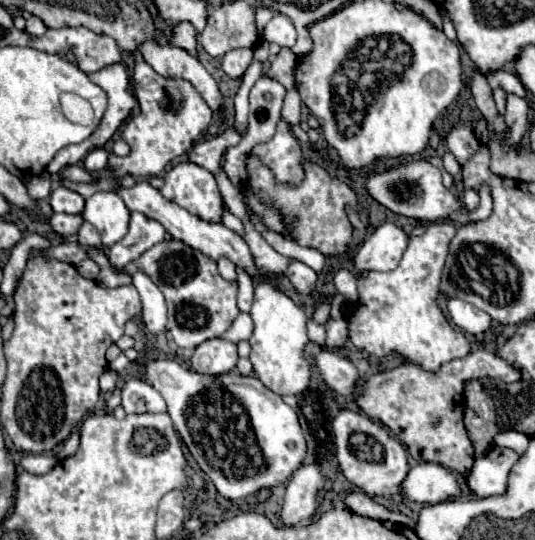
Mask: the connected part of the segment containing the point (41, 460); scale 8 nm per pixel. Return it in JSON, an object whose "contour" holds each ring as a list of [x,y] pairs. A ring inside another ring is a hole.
{"contour":[[[30,454],[30,456],[22,456],[20,460],[22,468],[30,474],[46,474],[56,466],[56,462],[58,458],[54,454],[38,454],[38,456]]]}

